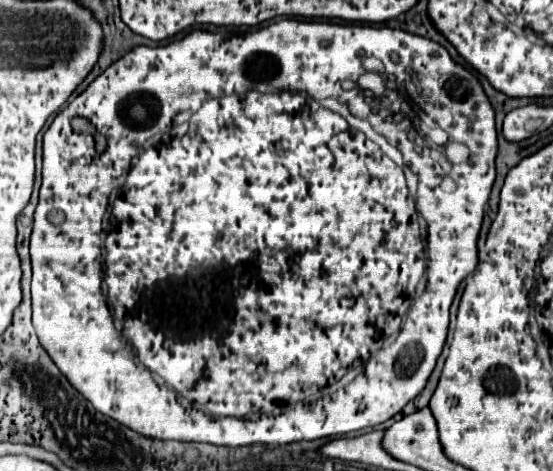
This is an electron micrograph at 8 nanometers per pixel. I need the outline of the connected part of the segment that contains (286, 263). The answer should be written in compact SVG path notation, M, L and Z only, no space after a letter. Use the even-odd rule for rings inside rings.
M280 19L280 21L274 21L274 23L270 23L270 25L266 25L266 27L260 27L260 29L254 29L254 31L248 31L248 33L242 33L242 35L230 35L230 37L224 37L224 35L222 35L222 33L220 33L220 31L206 31L206 29L194 29L194 31L190 31L190 33L188 33L188 35L186 35L186 37L182 37L182 39L176 39L176 41L174 41L174 43L168 43L168 45L160 45L160 47L146 47L146 45L140 45L140 47L134 47L134 49L132 49L132 51L128 51L128 53L126 53L126 55L124 55L124 57L120 57L120 59L118 59L118 61L116 61L116 63L112 63L112 65L110 65L110 67L108 67L108 69L106 69L106 71L104 71L104 73L102 73L102 75L100 75L100 77L96 77L96 81L92 81L92 83L90 83L90 87L88 87L88 89L86 89L86 91L82 91L82 93L80 93L80 95L78 95L78 97L76 97L76 99L74 99L74 101L72 101L72 103L68 103L68 105L66 105L66 107L64 107L64 109L62 109L62 111L60 111L60 113L58 113L58 117L56 117L56 119L54 119L54 121L52 121L52 125L50 125L50 127L48 127L48 131L46 131L46 133L44 133L44 171L42 171L42 191L40 191L40 201L38 201L38 207L36 207L36 209L35 209L35 212L34 212L34 229L32 229L32 235L30 235L30 257L32 257L32 323L34 323L34 329L36 329L36 335L38 335L38 339L40 339L40 345L42 345L42 347L44 347L44 349L46 349L46 353L48 353L48 355L50 355L50 357L52 357L52 361L54 361L54 363L56 363L56 367L58 367L58 369L60 369L60 371L62 371L62 373L64 373L64 377L66 377L66 379L68 379L68 381L70 381L70 383L72 383L72 387L76 387L76 391L80 391L80 395L84 395L84 397L86 397L86 399L88 399L88 401L90 401L90 403L92 403L92 407L96 407L96 411L100 411L100 413L104 413L104 415L108 415L108 417L112 417L112 419L116 419L116 421L118 421L118 423L124 423L124 425L126 425L126 427L132 427L132 431L136 431L136 433L140 433L140 435L148 435L148 437L152 437L152 439L176 439L176 441L200 441L200 443L212 443L212 445L228 445L228 447L240 447L240 445L254 445L254 443L262 443L262 445L286 445L286 444L289 444L289 443L294 443L294 441L312 441L312 439L322 439L322 437L332 437L332 435L346 435L346 433L352 433L352 431L360 431L360 429L366 429L366 427L374 427L374 425L380 425L380 423L384 423L384 421L388 421L388 419L390 419L390 417L394 417L394 415L396 415L396 413L400 413L400 411L402 411L402 407L404 407L404 405L406 405L406 403L408 403L408 401L410 401L410 399L414 399L414 397L416 397L416 395L418 395L418 393L420 393L420 391L422 391L422 389L424 389L424 383L426 383L426 381L428 381L428 375L430 375L430 373L432 373L432 369L434 369L434 365L436 365L436 359L438 359L438 355L440 355L440 351L442 351L442 347L444 347L444 341L446 341L446 338L447 338L447 333L448 333L448 326L449 326L449 316L450 316L450 312L449 312L449 309L450 309L450 306L451 306L451 304L452 304L452 299L454 299L454 295L456 295L456 289L458 289L458 285L460 285L460 281L462 281L462 279L464 279L464 277L466 277L466 275L470 275L470 273L472 273L472 271L474 271L474 267L476 267L476 263L478 263L478 247L476 247L476 241L478 241L478 235L480 235L480 229L482 229L482 221L484 221L484 209L486 209L486 203L488 203L488 197L490 197L490 191L492 191L492 185L494 185L494 179L496 179L496 167L494 167L494 161L496 161L496 155L498 155L498 135L496 135L496 121L494 121L494 109L492 109L492 103L490 103L490 99L488 99L488 95L486 95L486 93L484 93L484 89L482 89L482 83L480 83L480 79L478 79L478 77L476 77L476 75L474 75L474 73L470 73L470 71L468 71L468 69L464 69L464 67L462 67L462 65L460 65L460 63L456 63L456 61L454 61L454 59L452 59L452 57L450 57L450 53L448 53L448 51L446 51L446 47L442 47L442 45L440 45L440 43L436 43L436 41L432 41L432 39L428 39L428 37L420 37L420 35L412 35L412 33L408 33L408 31L402 31L402 29L390 29L390 27L372 27L372 25L340 25L340 23L330 23L330 21L308 21L308 19ZM366 57L378 57L378 59L382 59L382 63L384 63L384 65L386 65L386 71L390 71L390 73L392 73L392 69L390 69L390 67L392 67L392 63L394 63L394 59L396 59L396 61L402 61L402 65L404 65L404 67L406 67L406 71L408 71L408 73L410 73L410 75L412 75L412 79L414 79L414 83L412 83L412 85L410 85L410 87L408 87L408 89L406 89L406 91L408 91L408 95L410 95L410 97L412 97L412 99L416 99L416 101L420 101L420 103L422 103L422 105L426 105L426 107L432 107L432 115L442 115L442 129L444 129L444 131L446 131L446 133L448 133L448 135L450 135L450 139L452 139L452 141L460 141L460 143L466 143L466 145L468 145L468 147L470 147L470 161L466 161L466 162L462 162L462 163L458 163L458 165L454 165L454 169L452 169L452 171L450 171L450 175L448 175L448 177L450 177L450 179L452 179L452 181L454 181L454 185L456 185L456 189L454 189L454 191L452 191L452 193L446 193L446 191L444 191L444 189L442 189L442 187L440 187L440 183L442 183L442 181L440 181L440 177L438 177L438 175L436 175L436 171L434 171L434 161L432 161L432 159L426 159L426 157L420 157L420 161L424 161L424 163L426 163L426 167L424 167L424 165L420 165L420 167L418 167L418 165L412 165L412 171L414 171L414 173L418 173L418 177L420 177L420 185L418 185L418 177L417 177L417 175L416 175L416 174L414 174L414 173L413 173L413 172L412 172L412 171L411 171L411 170L410 170L410 169L409 169L409 168L408 168L408 167L407 167L407 166L405 166L405 165L404 165L404 164L403 164L403 156L402 156L402 154L401 154L401 152L400 152L400 151L402 151L402 153L410 153L410 151L418 151L418 147L416 147L416 141L414 141L414 139L412 139L412 135L410 135L410 133L408 133L408 131L406 131L406 129L404 129L404 125L402 125L402 117L400 117L400 115L396 115L396 113L392 113L392 111L388 111L388 109L382 109L382 107L380 107L380 103L378 103L378 101L376 101L376 103L374 103L374 101L368 101L368 99L366 99L366 97L364 97L364 105L360 105L360 103L358 103L358 91L356 91L356 95L352 95L352 89L344 89L344 81L354 81L354 83L356 83L356 81L358 81L358 77L360 77L360 73L364 73L364 69L362 69L362 61L364 61L364 59L366 59ZM254 89L282 89L282 91L272 91L272 93L262 93L262 91L254 91ZM324 97L338 97L338 99L344 99L344 103L348 103L348 105L350 105L350 107L354 107L354 105L356 105L356 113L360 113L360 115L362 115L362 117L364 117L364 119L368 119L368 117L370 117L370 123L372 123L372 125L374 125L374 129L376 129L376 131L378 131L378 133L382 133L382 135L384 135L384 137L386 137L386 139L388 139L388 141L390 141L390 143L392 143L392 145L396 145L396 147L398 147L398 149L400 149L400 151L399 151L399 150L398 150L398 149L397 149L397 148L395 148L395 147L393 147L393 146L391 146L391 145L390 145L390 144L389 144L389 143L388 143L388 141L387 141L387 140L386 140L386 139L385 139L385 138L384 138L384 137L383 137L383 136L381 136L381 135L379 135L379 134L378 134L378 133L377 133L377 132L375 132L375 130L374 130L374 129L373 129L373 128L372 128L372 127L371 127L371 126L370 126L370 125L369 125L369 124L368 124L368 121L367 121L367 120L364 120L364 119L360 119L360 118L358 118L358 117L355 117L355 116L353 116L353 115L352 115L352 114L351 114L351 113L350 113L350 111L349 111L349 109L348 109L348 106L347 106L347 105L346 105L346 104L342 104L342 103L340 103L340 102L339 102L339 101L338 101L338 100L337 100L337 99L334 99L334 98L327 98L327 99L324 99ZM318 99L324 99L324 100L322 100L322 101L321 101L321 104L322 104L322 106L323 106L323 107L316 107L316 101L318 101ZM110 193L112 193L112 197L114 197L114 201L112 201L112 209L110 209L110 217L108 217L108 219L110 219L110 223L112 223L112 229L110 229L110 231L106 231L106 235L104 235L104 237L106 237L106 239L104 239L104 237L102 237L102 219L104 219L104 215L106 215L106 211L108 211L108 205L110 205ZM416 205L418 205L418 213L420 213L420 215L422 215L422 217L424 217L424 219L426 219L426 223L428 223L428 237L426 237L426 241L428 241L428 257L430 257L430 261L428 261L428 285L426 285L426 291L424 291L424 293L422 293L422 295L420 295L420 297L416 297L416 287L418 287L418 283L420 283L420 279L422 279L422 277L424 277L424 273L426 273L426 267L424 267L424 241L420 241L420 223L416 223ZM54 209L58 209L58 211L62 211L62 213L64 213L64 223L60 223L60 225L52 225L52 223L50 223L50 219L48 219L48 215L50 215L50 211L54 211ZM356 367L358 367L358 375L356 375L356 377L354 377L354 379L350 379L350 381L348 381L348 375L350 375L350 373L352 373L352 371L354 371L354 369L356 369Z

